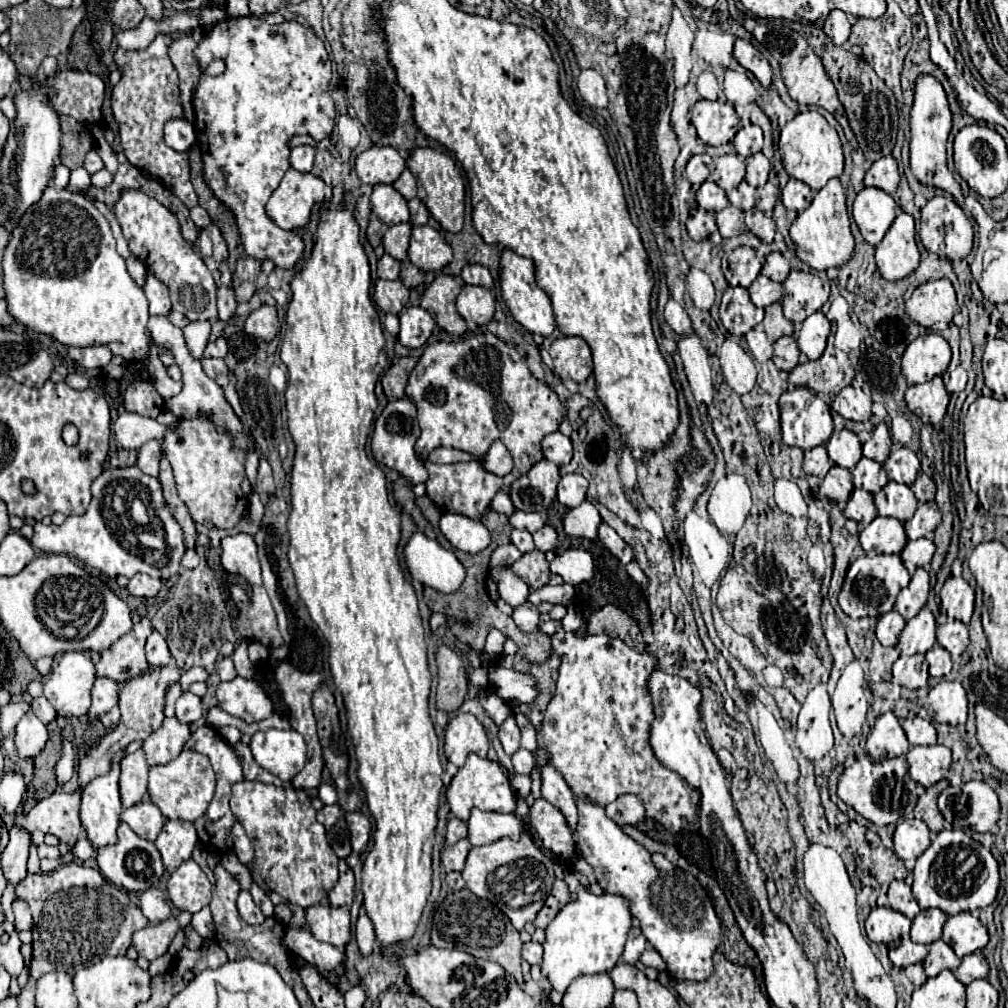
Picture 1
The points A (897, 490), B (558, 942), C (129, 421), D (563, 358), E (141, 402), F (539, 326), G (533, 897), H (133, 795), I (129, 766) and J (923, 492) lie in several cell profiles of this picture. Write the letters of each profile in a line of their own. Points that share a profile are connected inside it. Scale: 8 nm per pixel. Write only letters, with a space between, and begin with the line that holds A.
A
B
C
D
E
F
G
H I
J

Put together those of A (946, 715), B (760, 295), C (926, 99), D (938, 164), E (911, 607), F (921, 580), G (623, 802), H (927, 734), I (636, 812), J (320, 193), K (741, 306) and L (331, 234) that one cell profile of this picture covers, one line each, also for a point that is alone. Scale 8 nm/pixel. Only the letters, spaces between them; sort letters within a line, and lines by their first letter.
A
B
C D
E F
G I
H
J
K
L

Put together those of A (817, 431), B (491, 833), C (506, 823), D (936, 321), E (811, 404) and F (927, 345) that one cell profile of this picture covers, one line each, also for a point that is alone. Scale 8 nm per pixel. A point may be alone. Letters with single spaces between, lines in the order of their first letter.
A E
B C
D
F

